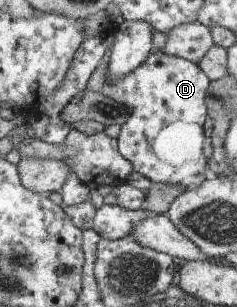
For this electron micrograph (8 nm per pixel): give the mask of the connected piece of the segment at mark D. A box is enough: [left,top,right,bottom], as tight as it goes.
[101,50,210,188]

